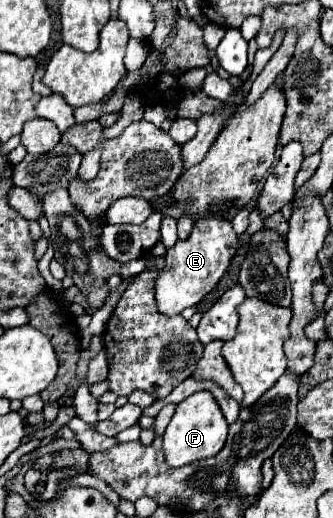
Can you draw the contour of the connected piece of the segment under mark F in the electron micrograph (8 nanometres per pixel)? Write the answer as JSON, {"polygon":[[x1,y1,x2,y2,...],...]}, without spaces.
{"polygon":[[197,391,189,395,189,399,183,399,165,433,163,433,163,451,165,451,165,461,169,467,183,467,199,459,207,459,217,455,227,439,227,421,221,415,221,409,217,407,217,401,213,399,211,391]]}

